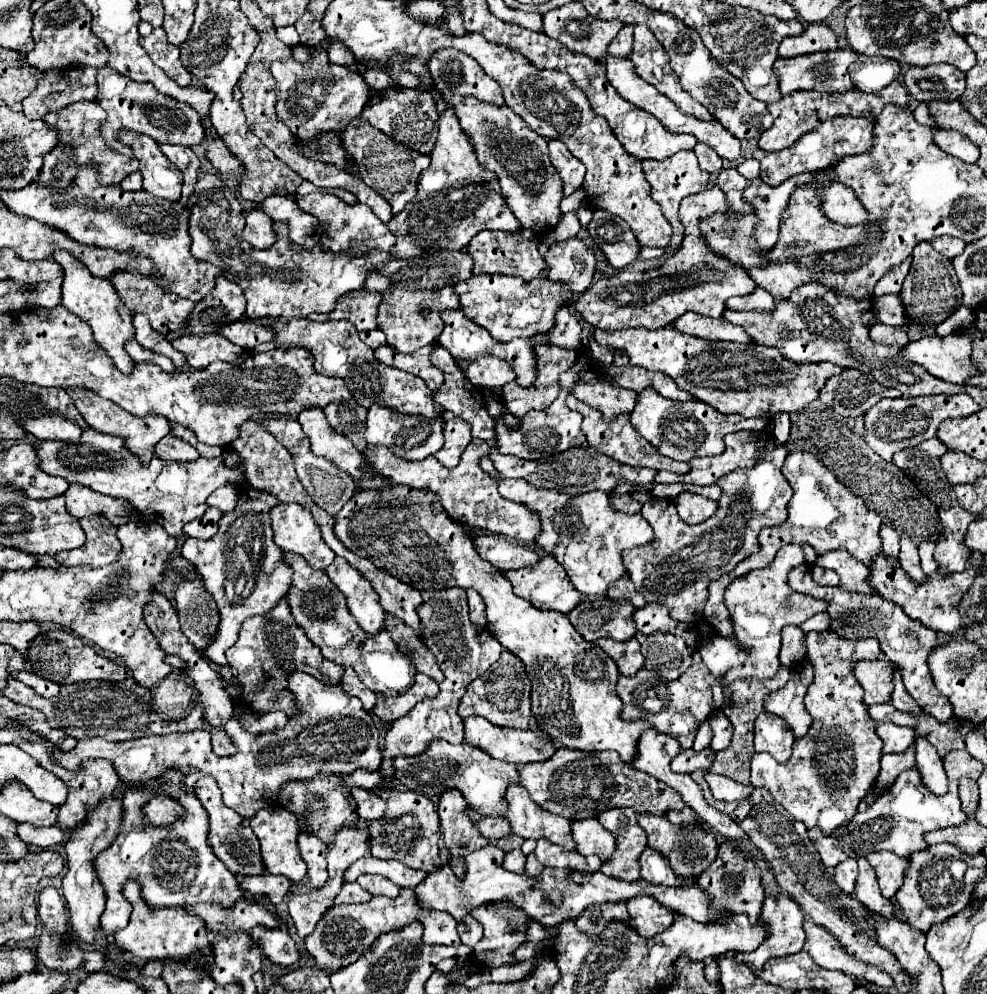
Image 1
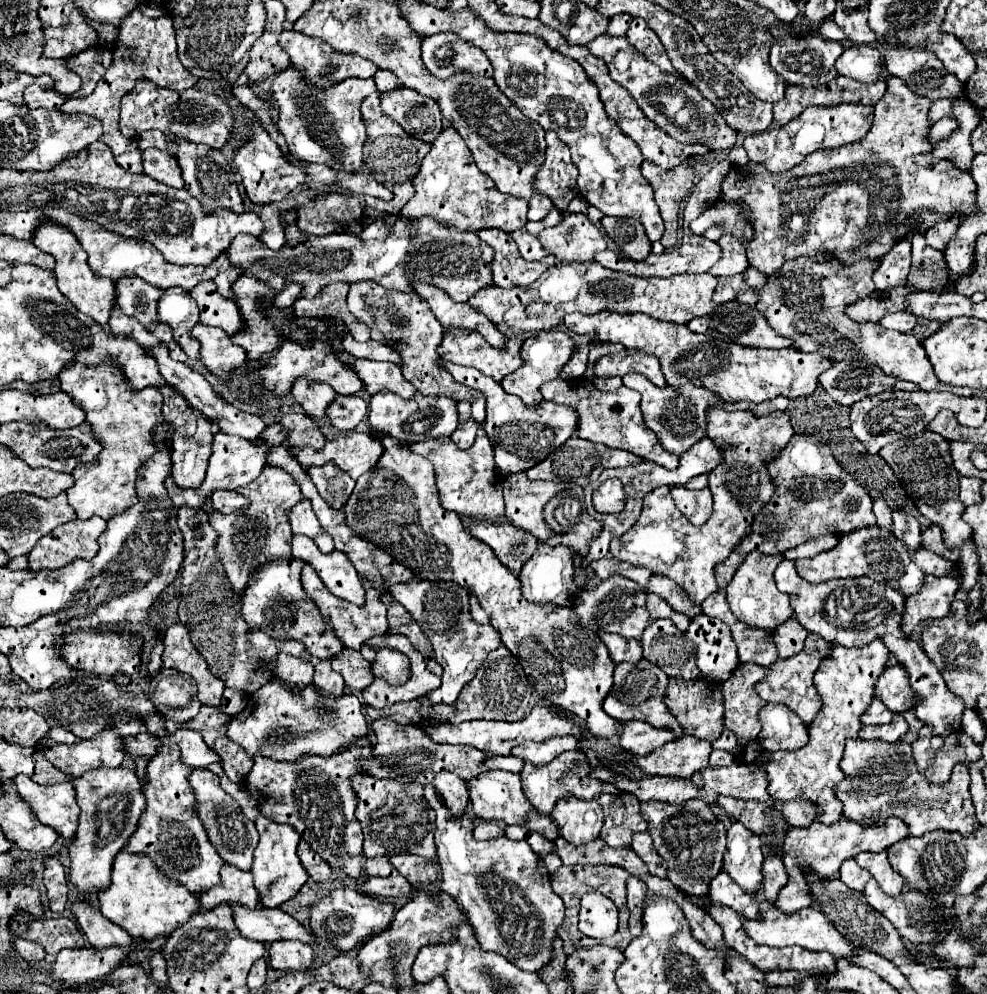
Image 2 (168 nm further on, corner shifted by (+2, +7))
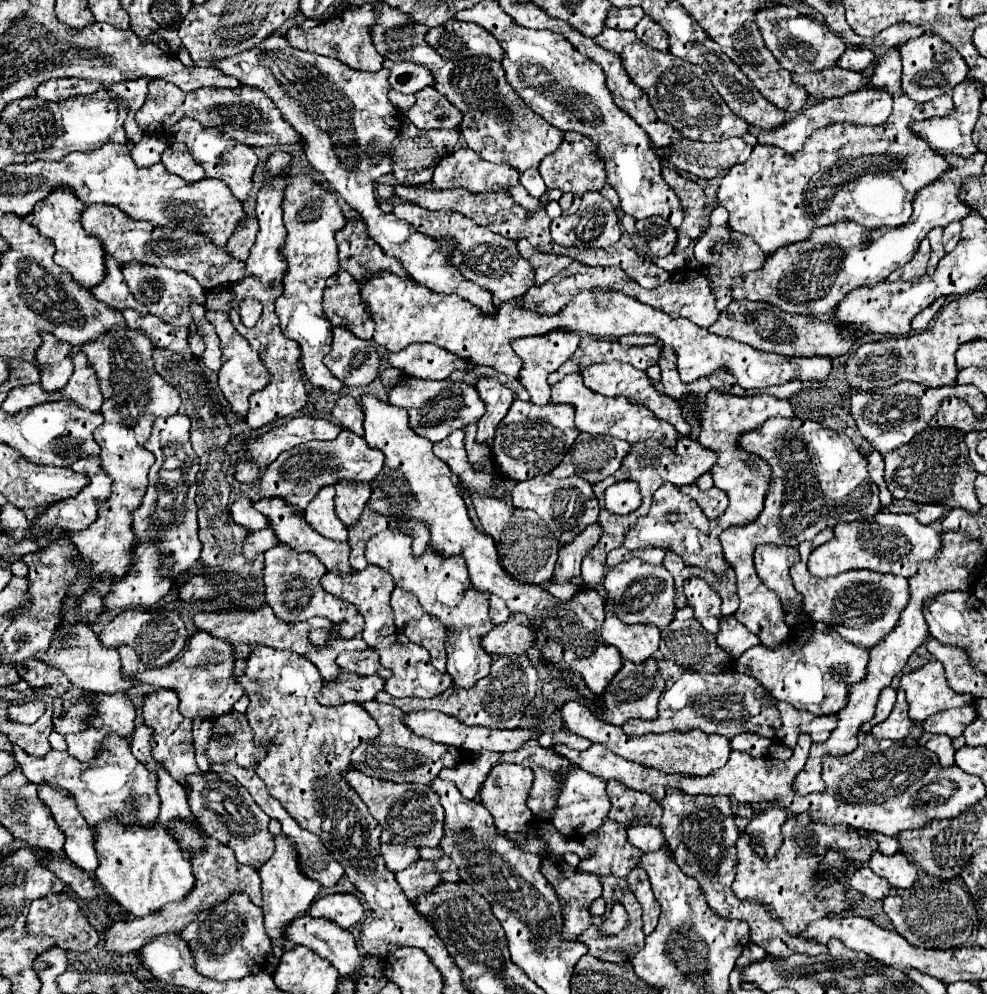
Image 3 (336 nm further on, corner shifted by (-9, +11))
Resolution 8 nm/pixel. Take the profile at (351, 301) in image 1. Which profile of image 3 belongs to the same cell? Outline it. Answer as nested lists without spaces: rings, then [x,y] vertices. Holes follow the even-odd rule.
[[[340,270],[326,280],[322,304],[332,326],[346,326],[362,340],[372,338],[374,322],[368,318],[360,302],[360,284],[346,270]]]

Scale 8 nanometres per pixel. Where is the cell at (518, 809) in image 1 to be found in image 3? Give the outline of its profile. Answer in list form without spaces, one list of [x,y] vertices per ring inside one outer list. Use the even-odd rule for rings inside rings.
[[[496,764],[490,770],[490,774],[480,790],[480,802],[494,816],[494,824],[500,834],[516,834],[530,824],[532,812],[526,806],[526,798],[528,798],[530,788],[532,788],[532,770],[528,770],[528,768],[514,766],[514,764]]]

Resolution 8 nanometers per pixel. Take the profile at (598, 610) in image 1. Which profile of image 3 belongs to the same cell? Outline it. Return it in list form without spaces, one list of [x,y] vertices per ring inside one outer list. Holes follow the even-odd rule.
[[[632,558],[608,570],[604,578],[606,594],[616,600],[616,616],[624,624],[652,624],[664,630],[676,612],[676,586],[672,574],[662,564],[646,564],[640,558]]]

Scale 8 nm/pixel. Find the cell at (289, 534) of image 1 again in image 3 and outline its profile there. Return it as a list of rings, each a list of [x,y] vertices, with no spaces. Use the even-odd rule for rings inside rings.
[[[334,486],[322,488],[316,494],[316,498],[312,498],[312,502],[306,506],[304,514],[306,514],[308,524],[316,532],[320,532],[326,538],[346,542],[348,540],[348,530],[344,528],[342,520],[334,512],[334,496],[336,496]]]

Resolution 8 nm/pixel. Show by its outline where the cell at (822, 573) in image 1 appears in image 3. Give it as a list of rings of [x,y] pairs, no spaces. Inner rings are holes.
[[[878,512],[876,516],[864,516],[860,520],[854,522],[844,522],[844,524],[836,524],[834,526],[834,538],[828,540],[826,544],[822,544],[820,548],[816,548],[810,558],[808,558],[808,570],[818,576],[818,578],[828,578],[828,576],[836,576],[838,572],[848,572],[848,570],[856,570],[856,568],[866,568],[866,570],[874,570],[874,572],[882,572],[882,574],[896,574],[896,576],[904,576],[910,578],[916,574],[916,568],[922,560],[932,560],[938,556],[940,552],[940,536],[932,526],[924,526],[918,524],[918,520],[912,514],[890,514],[890,512]]]

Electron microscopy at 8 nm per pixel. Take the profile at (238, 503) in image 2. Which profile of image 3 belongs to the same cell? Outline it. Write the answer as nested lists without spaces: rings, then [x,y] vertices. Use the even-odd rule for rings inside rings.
[[[240,494],[232,506],[230,506],[230,516],[234,518],[236,524],[248,528],[248,530],[264,530],[268,528],[268,520],[264,516],[260,516],[260,512],[252,506],[254,502],[248,500],[244,494]]]

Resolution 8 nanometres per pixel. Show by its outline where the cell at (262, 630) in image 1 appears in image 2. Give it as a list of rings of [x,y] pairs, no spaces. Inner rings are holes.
[[[279,558],[265,566],[261,566],[251,578],[245,588],[243,596],[243,618],[249,626],[261,628],[261,632],[269,632],[269,636],[285,640],[301,640],[305,648],[317,658],[331,658],[337,652],[343,650],[343,644],[335,638],[333,630],[325,626],[321,612],[313,606],[313,602],[307,598],[299,574],[301,574],[303,562],[299,558]]]

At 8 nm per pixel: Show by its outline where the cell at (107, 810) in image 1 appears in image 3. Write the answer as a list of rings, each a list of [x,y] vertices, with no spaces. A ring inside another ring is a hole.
[[[108,736],[108,740],[104,740],[100,756],[96,756],[96,760],[104,760],[102,764],[84,764],[68,752],[58,750],[50,750],[44,758],[34,758],[18,746],[14,746],[14,758],[32,784],[52,784],[52,788],[68,792],[76,800],[80,814],[92,828],[100,820],[112,816],[120,818],[124,824],[156,824],[160,812],[160,798],[156,794],[156,774],[148,772],[132,756],[130,742],[124,736]]]

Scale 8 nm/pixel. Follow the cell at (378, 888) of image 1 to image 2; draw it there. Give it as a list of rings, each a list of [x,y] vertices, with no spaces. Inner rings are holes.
[[[377,856],[377,858],[367,858],[365,862],[365,876],[393,876],[395,868],[389,864],[387,856]]]

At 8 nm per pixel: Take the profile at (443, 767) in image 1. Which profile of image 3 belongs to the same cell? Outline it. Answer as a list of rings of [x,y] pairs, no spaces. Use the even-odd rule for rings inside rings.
[[[376,700],[362,702],[364,710],[370,712],[370,716],[376,720],[380,734],[374,740],[368,740],[368,744],[360,744],[352,752],[352,768],[380,780],[392,780],[392,782],[420,782],[430,784],[442,768],[454,768],[460,762],[460,750],[444,744],[436,744],[428,738],[416,736],[410,732],[408,726],[404,726],[402,718],[404,712],[392,704],[380,704]]]

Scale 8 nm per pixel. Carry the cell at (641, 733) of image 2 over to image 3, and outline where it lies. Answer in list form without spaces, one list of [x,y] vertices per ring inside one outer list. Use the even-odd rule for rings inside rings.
[[[660,660],[660,676],[666,680],[666,690],[660,696],[658,718],[656,720],[628,720],[622,730],[628,736],[642,736],[648,732],[688,732],[700,728],[702,732],[722,734],[734,738],[742,732],[752,732],[770,740],[784,740],[784,730],[780,724],[780,714],[776,708],[776,700],[756,682],[754,676],[740,672],[724,672],[724,674],[698,674],[686,668],[678,668],[670,660]],[[760,700],[772,700],[772,704],[760,704]]]

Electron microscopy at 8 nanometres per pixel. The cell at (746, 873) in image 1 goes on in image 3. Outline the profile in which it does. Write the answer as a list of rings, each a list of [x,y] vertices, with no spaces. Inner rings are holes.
[[[770,808],[766,812],[760,812],[758,816],[754,816],[754,820],[748,822],[746,826],[746,834],[750,834],[756,842],[756,852],[760,852],[760,856],[764,858],[772,858],[776,856],[776,850],[780,848],[782,842],[782,824],[788,818],[788,812],[782,808]]]

